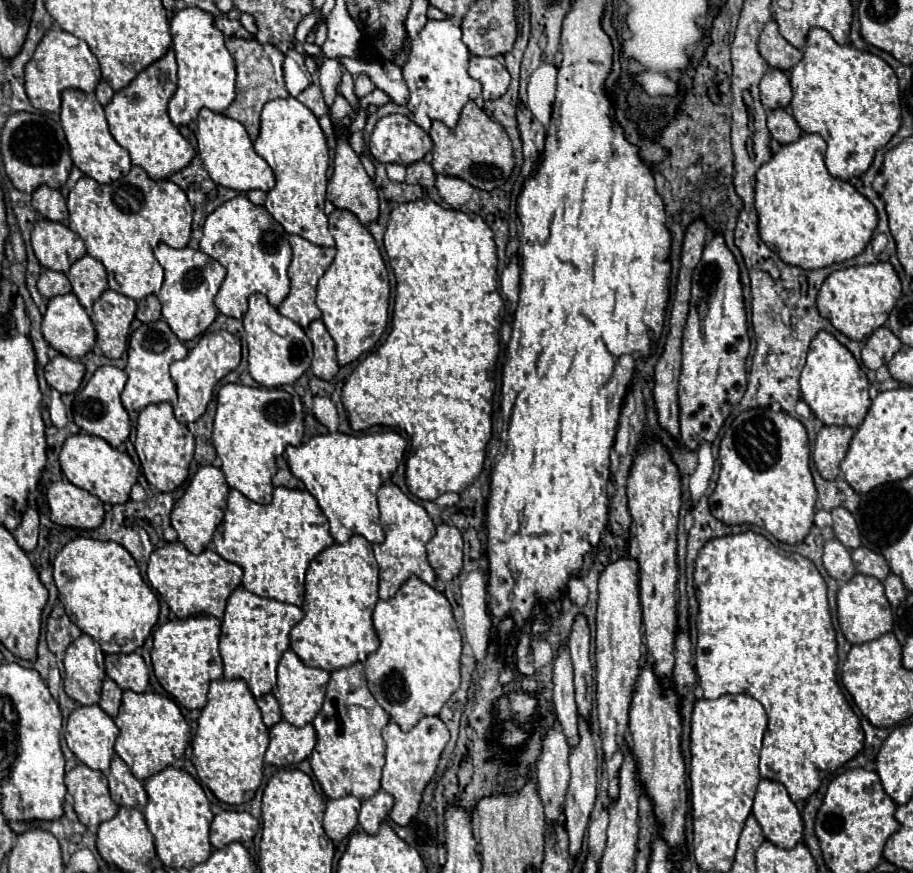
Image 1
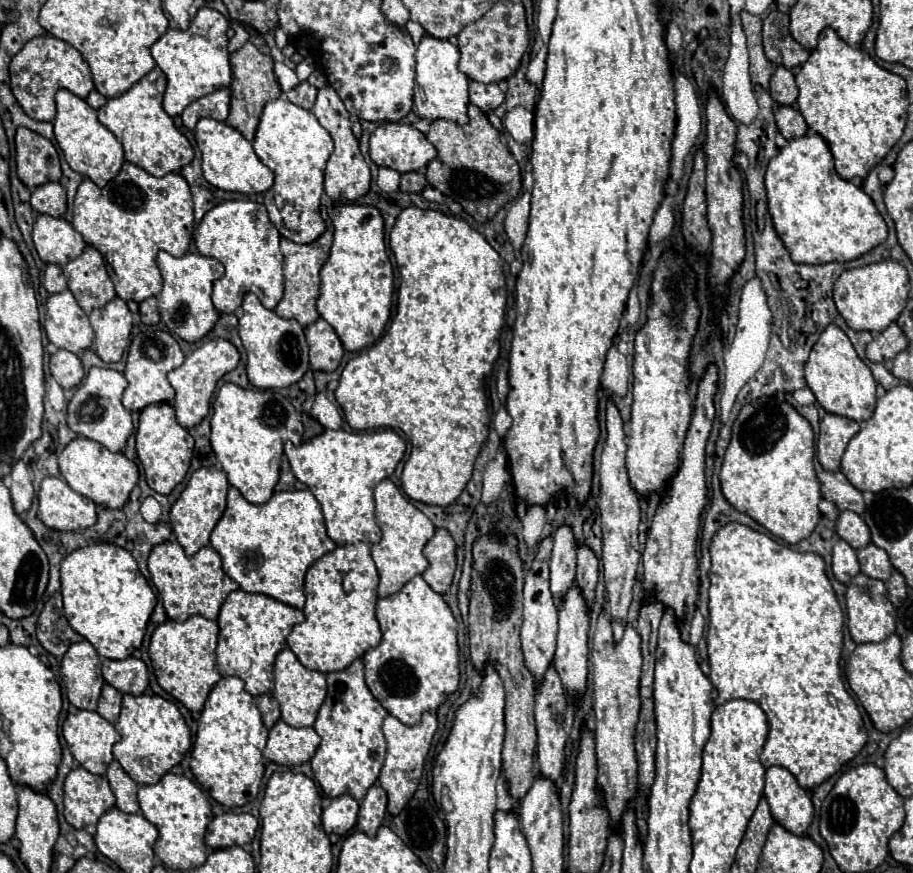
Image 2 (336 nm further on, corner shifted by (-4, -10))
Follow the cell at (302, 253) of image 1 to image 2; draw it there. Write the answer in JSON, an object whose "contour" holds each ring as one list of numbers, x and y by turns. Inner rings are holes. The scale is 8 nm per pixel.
{"contour":[[327,208,327,232,323,236,319,236,315,242,311,244,295,244,287,238,281,238,281,252,285,256,285,264,283,264,283,276,285,276,285,296,283,300,277,304,275,312,281,318,293,318,297,320,301,326,309,326,311,322,315,322,319,318,317,310,315,310,315,302,319,298,319,272,323,268,323,264,329,258,329,250,333,244,333,226,328,215]]}

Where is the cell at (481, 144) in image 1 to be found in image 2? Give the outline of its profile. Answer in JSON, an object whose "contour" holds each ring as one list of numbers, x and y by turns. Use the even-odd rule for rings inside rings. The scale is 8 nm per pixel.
{"contour":[[469,104,469,124,459,126,451,120,435,120,431,124,431,130,427,132,427,140,437,148,437,158,429,162,427,166,427,182,441,190,445,196,457,200,465,212,469,212,477,222,491,220,499,208,503,208,507,202,513,202,521,192,521,170,509,148,501,142,501,134,491,126,487,116,475,106]]}

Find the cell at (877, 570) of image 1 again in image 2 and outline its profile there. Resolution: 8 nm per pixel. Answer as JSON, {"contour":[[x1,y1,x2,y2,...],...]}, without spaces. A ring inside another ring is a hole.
{"contour":[[875,544,859,548,857,550,857,558,859,558,859,564,861,564,861,572,867,574,869,578,887,582,887,578,893,572,893,566,889,562,887,552,881,550,881,548,877,548]]}

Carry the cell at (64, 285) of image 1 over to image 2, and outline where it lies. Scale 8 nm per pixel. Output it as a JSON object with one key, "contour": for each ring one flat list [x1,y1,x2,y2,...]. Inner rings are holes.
{"contour":[[47,264,45,276,43,276,43,286,49,294,59,294,59,292,67,290,67,280,57,264]]}

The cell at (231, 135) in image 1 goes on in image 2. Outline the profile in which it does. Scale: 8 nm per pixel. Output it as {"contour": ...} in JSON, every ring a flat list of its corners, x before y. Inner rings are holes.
{"contour":[[201,118,195,128,195,140,203,156,203,176,211,186,227,192,241,194,261,194,273,186,273,172,257,158,249,140,241,132,227,126,225,122,213,118]]}

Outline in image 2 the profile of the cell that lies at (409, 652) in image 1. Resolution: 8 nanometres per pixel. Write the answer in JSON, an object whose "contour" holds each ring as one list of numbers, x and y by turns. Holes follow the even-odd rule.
{"contour":[[415,576,397,594,377,600,377,622,383,638,363,656,367,686,389,714,415,726,423,712,437,710,459,686,457,620,447,602]]}

